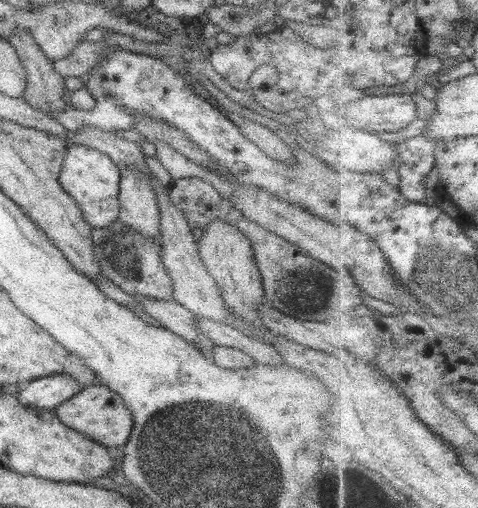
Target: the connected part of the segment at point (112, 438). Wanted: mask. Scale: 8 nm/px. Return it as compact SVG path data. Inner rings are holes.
M100 383L84 386L70 399L59 403L53 413L65 427L79 431L86 438L106 448L124 446L132 431L132 412L115 391Z

